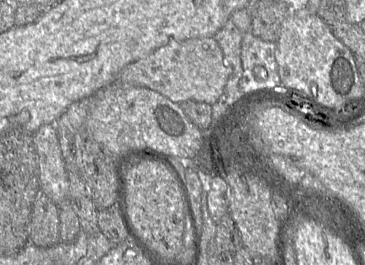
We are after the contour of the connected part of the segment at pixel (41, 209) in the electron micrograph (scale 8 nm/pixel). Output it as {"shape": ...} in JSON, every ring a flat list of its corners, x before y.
{"shape":[[41,189,33,206,29,242,43,248,60,242,58,207]]}

